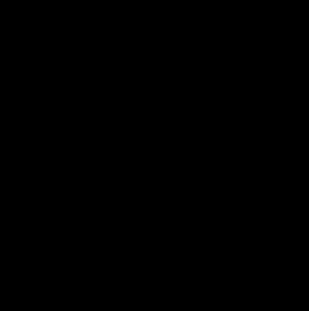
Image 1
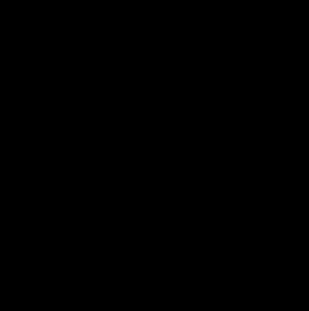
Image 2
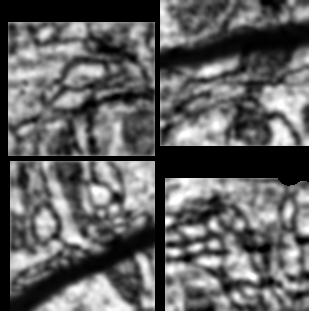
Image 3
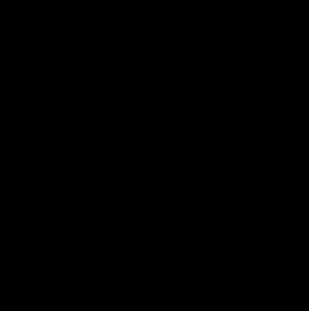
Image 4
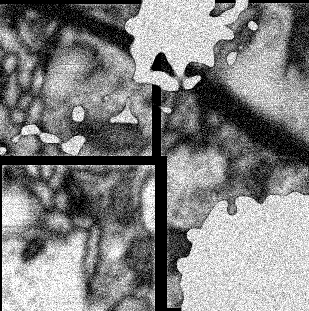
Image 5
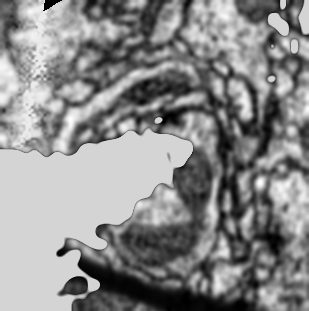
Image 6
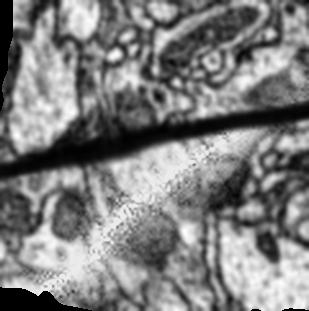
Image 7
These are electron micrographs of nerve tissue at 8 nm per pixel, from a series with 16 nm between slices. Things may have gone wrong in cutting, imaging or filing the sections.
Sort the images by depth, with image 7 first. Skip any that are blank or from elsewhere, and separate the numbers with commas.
7, 5, 3, 6

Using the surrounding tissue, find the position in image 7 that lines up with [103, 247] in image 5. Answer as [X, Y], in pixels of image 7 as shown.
[200, 234]

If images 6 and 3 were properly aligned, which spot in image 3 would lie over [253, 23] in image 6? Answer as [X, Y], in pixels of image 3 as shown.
[16, 50]

